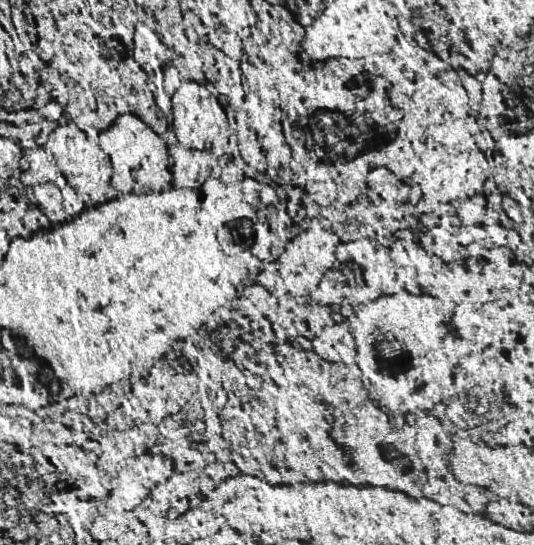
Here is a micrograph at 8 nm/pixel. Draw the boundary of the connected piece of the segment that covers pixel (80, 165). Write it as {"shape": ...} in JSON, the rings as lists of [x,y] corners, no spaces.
{"shape":[[[74,122],[52,126],[52,130],[48,132],[44,148],[54,156],[58,168],[66,176],[68,184],[78,192],[78,196],[82,198],[84,204],[88,204],[92,200],[98,200],[98,198],[102,198],[108,192],[110,178],[112,178],[110,156],[100,148],[96,138],[88,136],[86,132],[82,132]]]}

